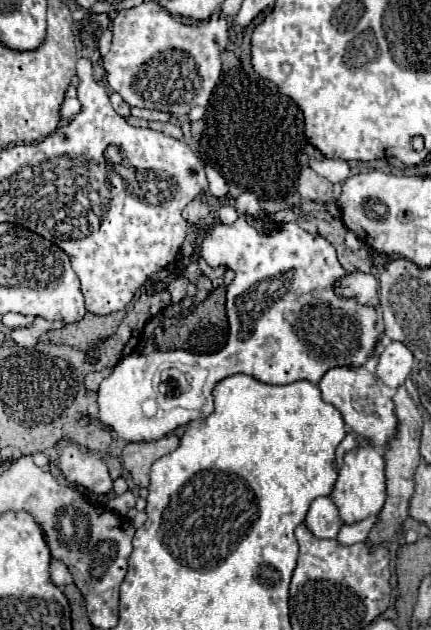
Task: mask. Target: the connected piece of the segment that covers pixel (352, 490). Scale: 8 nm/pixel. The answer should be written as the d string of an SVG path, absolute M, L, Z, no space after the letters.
M363 445L345 455L345 465L339 469L339 477L331 491L331 499L345 525L359 523L371 515L377 515L385 503L385 461L377 447Z

